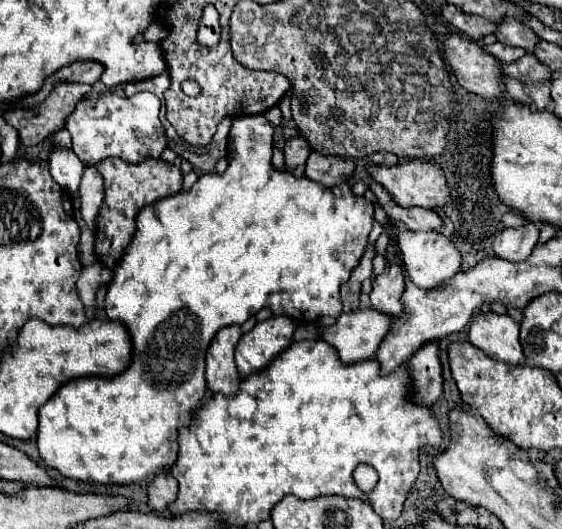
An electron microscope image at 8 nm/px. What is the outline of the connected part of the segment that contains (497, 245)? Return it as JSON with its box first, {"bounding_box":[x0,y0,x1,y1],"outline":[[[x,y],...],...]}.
{"bounding_box":[491,223,539,261],"outline":[[[525,223],[523,227],[517,227],[517,229],[503,229],[495,237],[491,249],[501,259],[523,261],[531,255],[533,247],[537,245],[537,237],[539,237],[539,227]]]}

